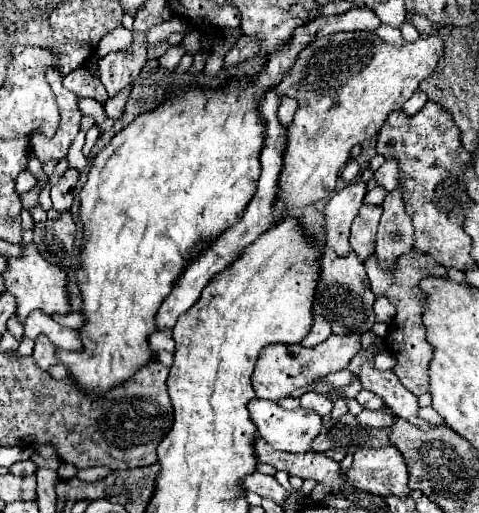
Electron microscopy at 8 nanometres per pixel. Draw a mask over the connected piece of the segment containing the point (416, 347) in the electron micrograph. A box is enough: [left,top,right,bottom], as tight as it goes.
[364,251,446,395]

